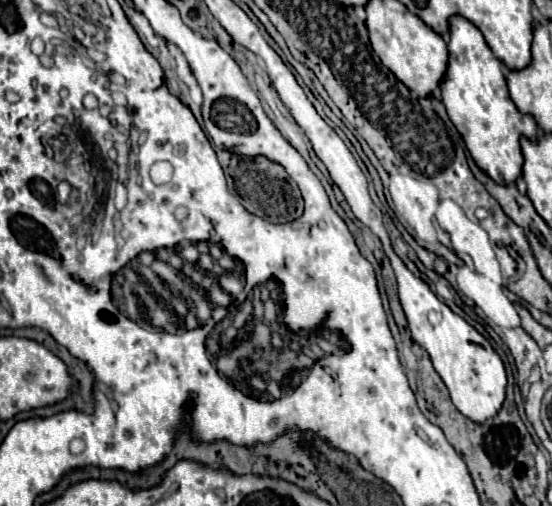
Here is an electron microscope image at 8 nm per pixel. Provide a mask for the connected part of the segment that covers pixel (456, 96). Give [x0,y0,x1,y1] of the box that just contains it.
[440,16,536,184]

